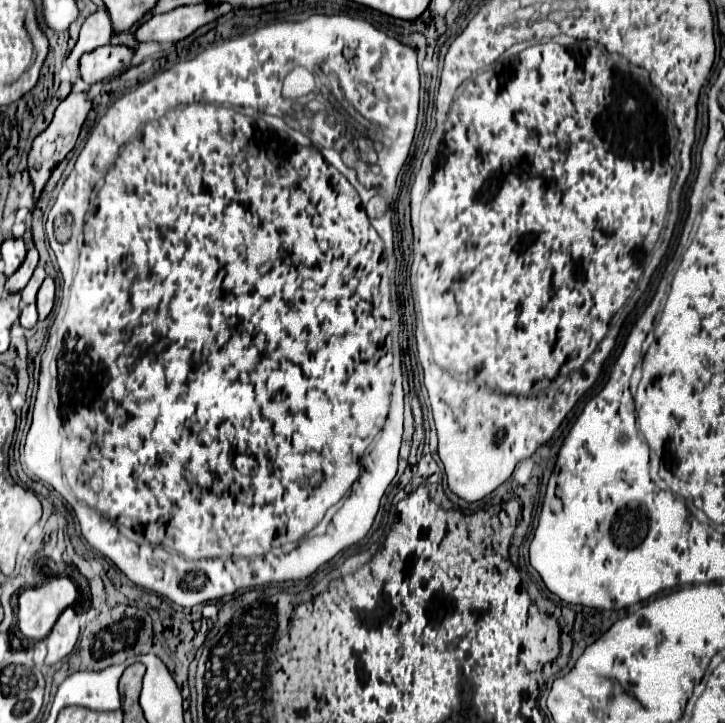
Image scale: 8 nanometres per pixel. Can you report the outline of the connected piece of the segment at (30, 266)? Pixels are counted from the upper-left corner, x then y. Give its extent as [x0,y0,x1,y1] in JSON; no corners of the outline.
[6,232,38,292]

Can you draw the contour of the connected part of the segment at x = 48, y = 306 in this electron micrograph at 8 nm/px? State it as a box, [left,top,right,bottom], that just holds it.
[36,276,54,320]

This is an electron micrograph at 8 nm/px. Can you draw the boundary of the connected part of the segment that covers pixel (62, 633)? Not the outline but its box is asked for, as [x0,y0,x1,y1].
[46,608,80,666]

